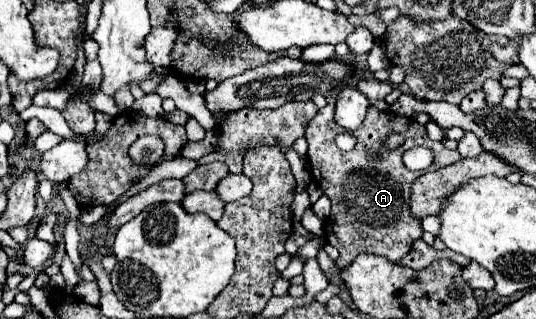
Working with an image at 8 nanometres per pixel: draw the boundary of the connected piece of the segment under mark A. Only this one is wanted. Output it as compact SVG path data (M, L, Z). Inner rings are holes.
M333 104L321 108L309 126L305 128L305 140L309 144L309 170L311 178L321 186L321 190L331 198L331 216L325 220L325 240L339 250L337 266L345 268L357 254L377 254L385 256L387 260L397 262L409 250L413 240L421 238L421 220L415 220L409 214L409 186L411 182L421 176L423 172L439 170L447 164L459 162L461 154L457 150L447 150L443 142L429 140L425 126L415 122L413 118L403 118L393 112L379 112L377 108L369 106L367 116L353 134L357 144L351 152L341 152L335 146L335 134L341 132L341 126L333 120ZM389 132L403 132L405 144L397 150L381 148L381 140ZM413 146L429 146L435 152L435 160L427 170L411 172L405 168L401 156L405 150Z

